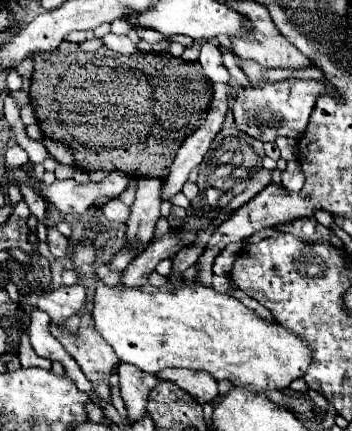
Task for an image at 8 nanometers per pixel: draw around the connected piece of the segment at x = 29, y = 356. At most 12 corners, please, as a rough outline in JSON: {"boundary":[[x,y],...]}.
{"boundary":[[30,316],[23,318],[19,360],[25,368],[51,370],[51,360],[37,356],[28,336]]}

